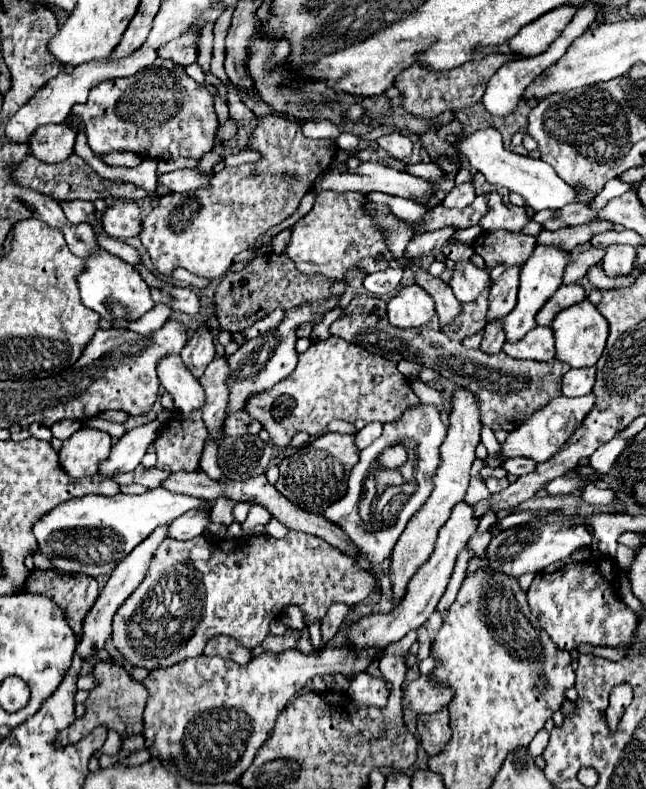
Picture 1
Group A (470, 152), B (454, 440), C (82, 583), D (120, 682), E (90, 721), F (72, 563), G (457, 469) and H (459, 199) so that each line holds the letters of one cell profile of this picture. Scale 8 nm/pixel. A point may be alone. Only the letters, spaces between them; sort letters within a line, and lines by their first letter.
A
B G
C
D E
F
H

